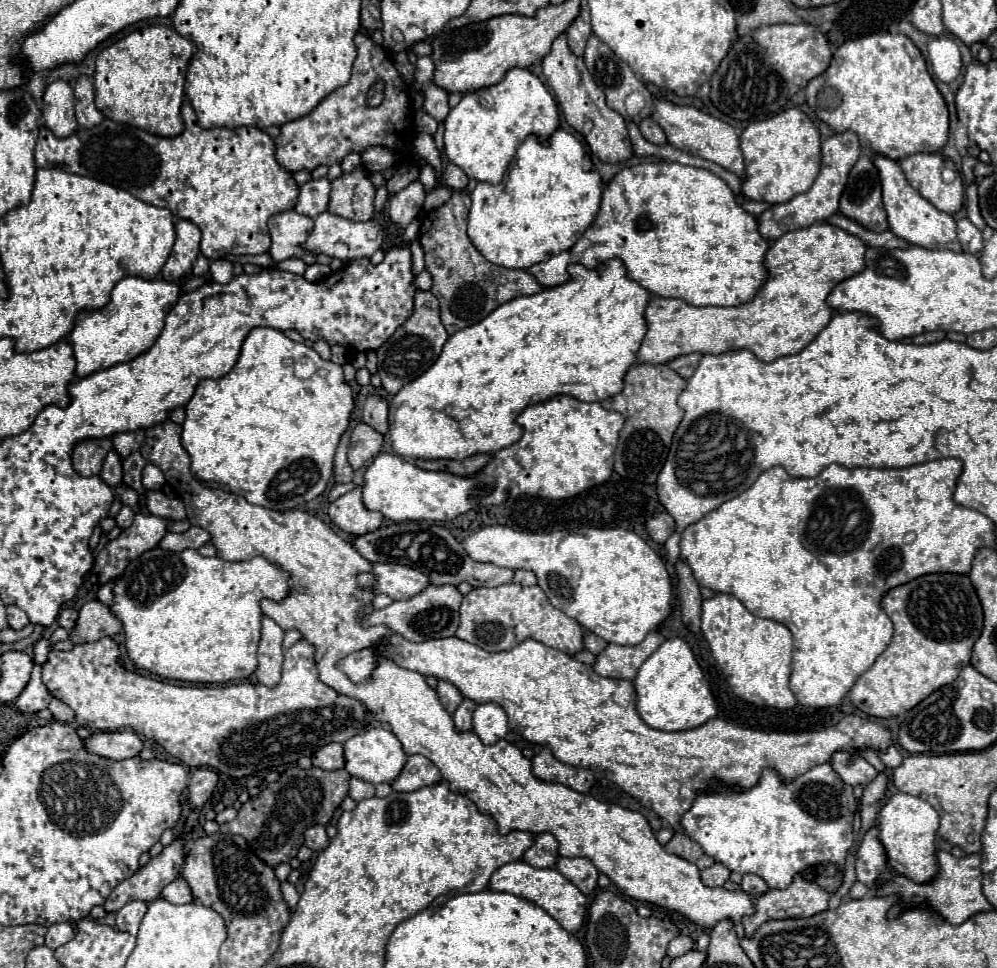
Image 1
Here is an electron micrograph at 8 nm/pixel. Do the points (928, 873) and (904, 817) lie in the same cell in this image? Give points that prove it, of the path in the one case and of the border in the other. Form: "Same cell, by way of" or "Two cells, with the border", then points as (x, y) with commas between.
Same cell, by way of (930, 867), (919, 859)

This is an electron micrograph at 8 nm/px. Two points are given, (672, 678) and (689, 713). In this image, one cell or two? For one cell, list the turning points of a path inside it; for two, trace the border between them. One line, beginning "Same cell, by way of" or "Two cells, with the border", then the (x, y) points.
Same cell, by way of (662, 685), (677, 713)

